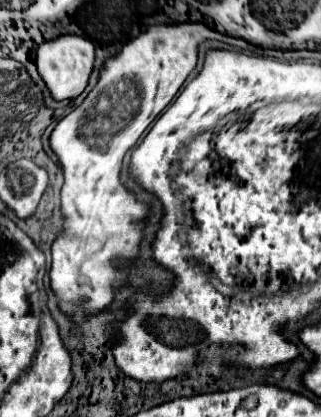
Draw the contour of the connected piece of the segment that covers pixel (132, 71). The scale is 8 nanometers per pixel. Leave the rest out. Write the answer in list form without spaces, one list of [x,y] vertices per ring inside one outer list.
[[[171,24],[171,26],[151,26],[147,32],[143,32],[143,34],[139,34],[133,42],[129,42],[115,58],[109,58],[107,62],[105,62],[105,66],[103,66],[103,70],[101,70],[101,78],[99,78],[99,82],[97,82],[97,86],[95,86],[95,90],[87,96],[87,100],[77,108],[77,110],[73,110],[69,116],[65,116],[57,126],[55,126],[55,130],[53,130],[53,134],[51,134],[51,138],[49,138],[49,142],[51,142],[51,148],[53,148],[53,152],[59,156],[59,160],[61,160],[61,166],[63,166],[63,174],[65,174],[65,184],[63,184],[63,190],[61,190],[61,208],[63,208],[63,216],[65,216],[65,224],[63,224],[63,236],[59,236],[55,242],[53,242],[53,246],[51,246],[51,254],[53,254],[53,260],[51,260],[51,270],[49,270],[49,278],[51,278],[51,290],[53,290],[53,294],[55,294],[55,298],[57,298],[57,306],[59,306],[59,310],[75,324],[75,326],[81,326],[81,324],[85,324],[91,316],[95,316],[95,314],[99,314],[99,312],[103,312],[103,310],[107,310],[107,306],[111,306],[113,304],[113,296],[115,296],[115,290],[117,288],[121,288],[123,286],[123,280],[127,278],[127,272],[123,272],[117,264],[121,264],[121,262],[129,262],[129,266],[133,264],[133,260],[137,260],[139,258],[139,242],[143,240],[143,236],[145,236],[145,224],[147,224],[147,220],[149,220],[149,212],[151,212],[151,208],[149,208],[149,204],[147,202],[137,202],[137,198],[135,198],[135,194],[133,192],[129,192],[129,188],[125,186],[125,184],[121,184],[121,164],[123,164],[123,156],[127,154],[127,150],[129,148],[133,148],[135,146],[135,142],[137,142],[137,136],[141,136],[143,132],[145,132],[145,128],[163,112],[163,108],[175,98],[175,94],[179,92],[179,88],[183,86],[183,82],[187,80],[187,76],[191,74],[191,70],[197,66],[197,52],[199,52],[199,44],[201,42],[205,42],[205,40],[219,40],[219,42],[225,42],[225,44],[231,44],[231,46],[237,46],[237,48],[249,48],[249,44],[245,42],[245,40],[239,40],[239,38],[229,38],[229,36],[223,36],[223,34],[219,34],[219,32],[215,32],[215,30],[211,30],[211,28],[207,28],[207,26],[203,26],[203,24]]]

